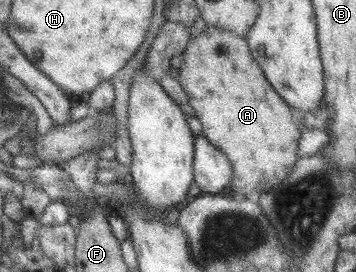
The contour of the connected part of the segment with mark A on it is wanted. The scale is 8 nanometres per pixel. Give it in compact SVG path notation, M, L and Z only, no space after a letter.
M205 26L201 33L187 42L182 51L177 79L181 89L187 94L187 103L191 106L194 117L201 124L202 135L221 150L231 164L231 183L227 194L247 196L255 189L259 193L267 192L287 178L297 161L300 131L293 123L289 105L273 90L261 68L253 60L244 37L233 32L220 31L217 27Z

